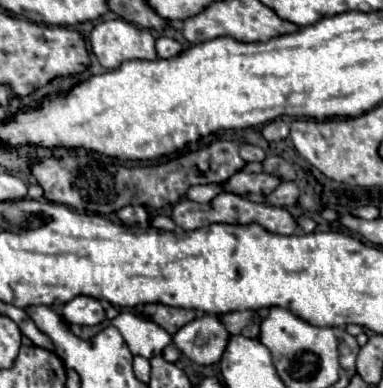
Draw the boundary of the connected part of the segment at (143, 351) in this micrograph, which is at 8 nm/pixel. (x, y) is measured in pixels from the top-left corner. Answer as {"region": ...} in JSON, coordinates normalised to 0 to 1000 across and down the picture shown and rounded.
{"region":[[[313,804],[298,825],[287,825],[287,835],[313,851],[350,918],[423,918],[428,897],[449,887],[449,861],[439,861],[423,840],[397,825],[371,825],[345,804]]]}

